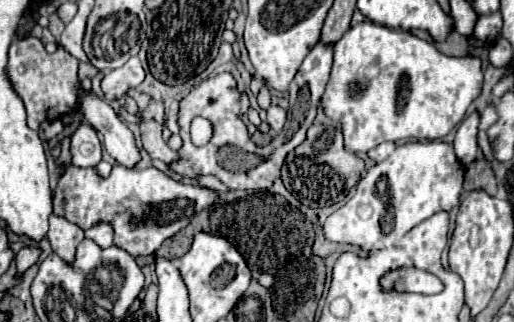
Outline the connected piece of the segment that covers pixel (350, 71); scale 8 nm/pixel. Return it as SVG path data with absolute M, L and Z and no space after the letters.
M363 20L335 44L333 70L321 96L321 108L327 118L343 126L347 150L369 152L385 140L447 136L465 118L481 84L483 70L477 56L445 56L409 32Z

